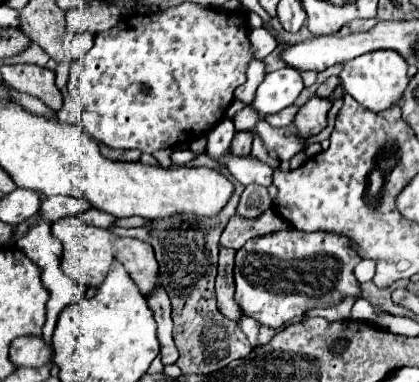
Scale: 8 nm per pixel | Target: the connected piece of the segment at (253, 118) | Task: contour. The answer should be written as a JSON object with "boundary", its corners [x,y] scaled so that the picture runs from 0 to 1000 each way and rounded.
{"boundary":[[[599,275],[587,277],[554,309],[561,335],[568,340],[606,338],[621,314],[618,298]]]}

